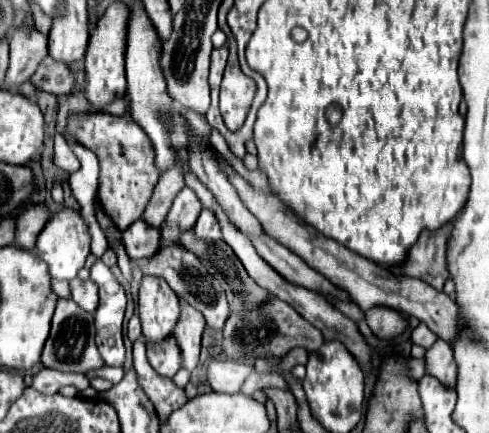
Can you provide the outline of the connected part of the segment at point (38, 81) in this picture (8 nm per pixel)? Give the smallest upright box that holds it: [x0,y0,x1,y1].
[31,57,75,95]

